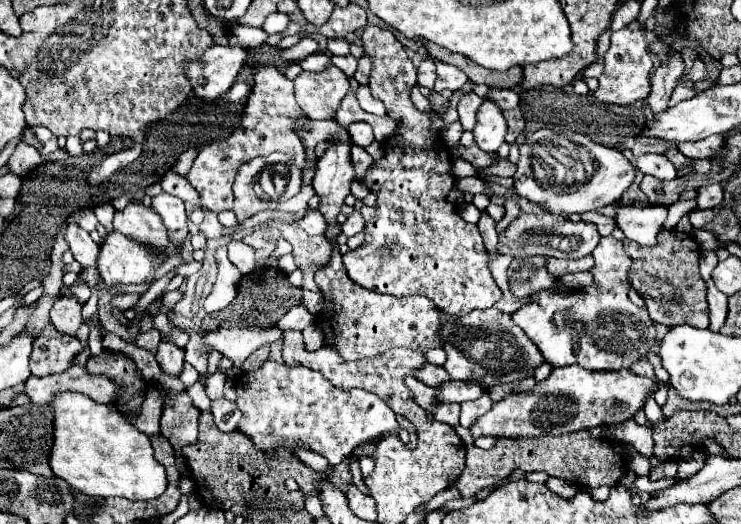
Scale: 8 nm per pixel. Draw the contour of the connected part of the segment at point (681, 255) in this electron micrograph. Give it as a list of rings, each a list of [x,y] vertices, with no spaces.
[[[666,229],[658,237],[656,247],[642,247],[634,241],[624,239],[624,247],[632,257],[632,269],[628,271],[628,281],[636,293],[644,299],[650,317],[656,323],[676,327],[688,323],[694,327],[708,327],[708,301],[706,285],[698,277],[698,243],[688,233],[678,233],[676,229]]]

